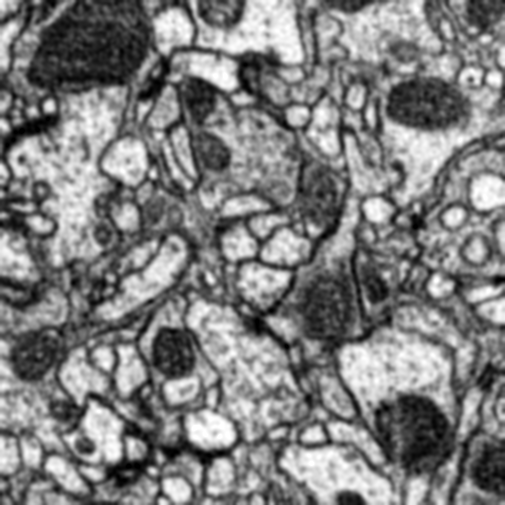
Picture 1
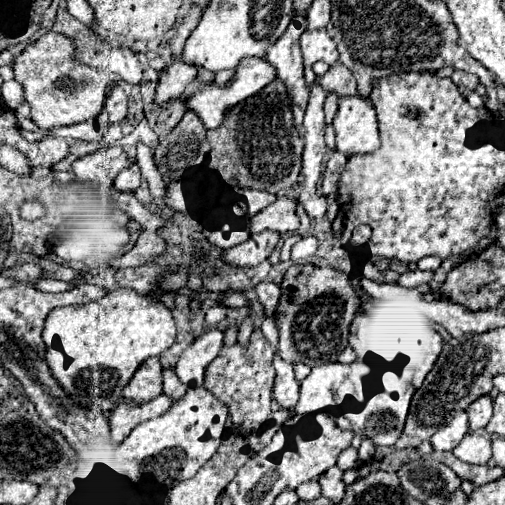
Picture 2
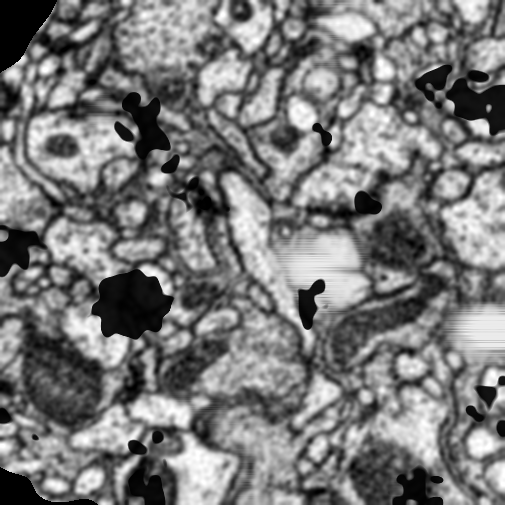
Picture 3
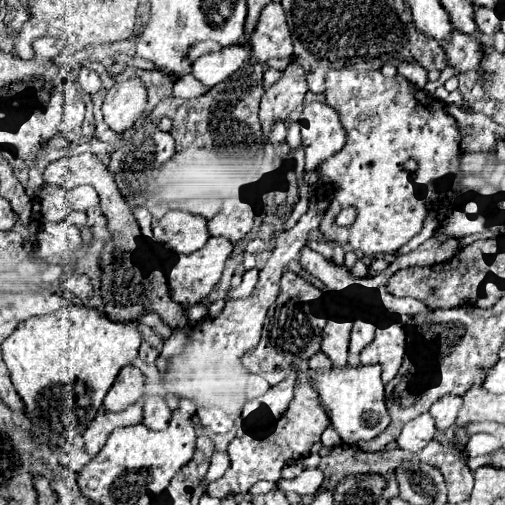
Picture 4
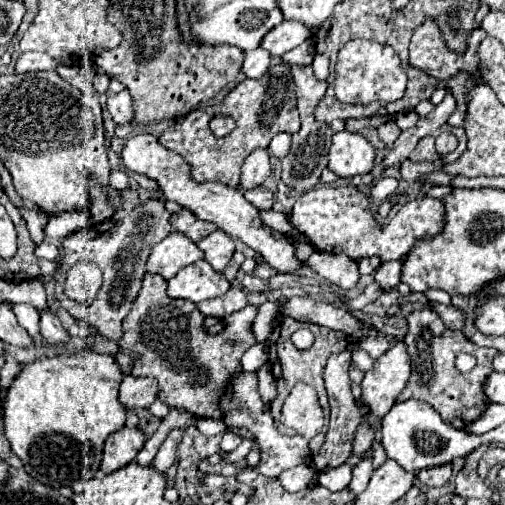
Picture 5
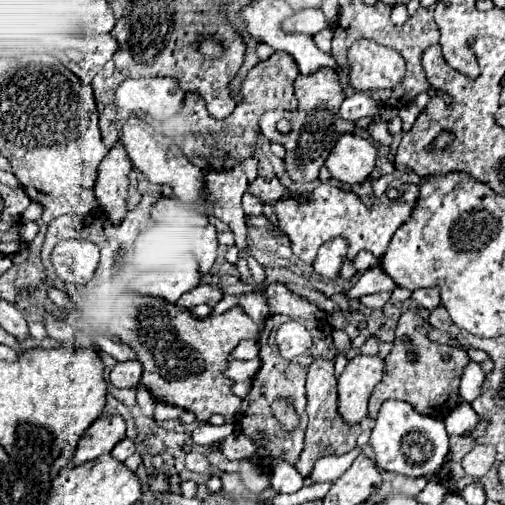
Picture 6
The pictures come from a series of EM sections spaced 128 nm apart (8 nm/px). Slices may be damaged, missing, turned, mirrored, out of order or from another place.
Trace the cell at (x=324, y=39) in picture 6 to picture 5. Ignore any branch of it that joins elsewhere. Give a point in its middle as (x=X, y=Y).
(x=321, y=69)

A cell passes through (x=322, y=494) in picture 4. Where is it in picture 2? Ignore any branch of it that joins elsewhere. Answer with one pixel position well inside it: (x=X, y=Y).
(x=332, y=484)

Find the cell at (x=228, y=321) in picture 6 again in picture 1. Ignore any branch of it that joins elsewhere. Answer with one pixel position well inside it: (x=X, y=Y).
(x=322, y=308)

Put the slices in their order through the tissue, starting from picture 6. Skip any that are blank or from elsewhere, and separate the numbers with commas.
6, 5, 3, 1, 4, 2

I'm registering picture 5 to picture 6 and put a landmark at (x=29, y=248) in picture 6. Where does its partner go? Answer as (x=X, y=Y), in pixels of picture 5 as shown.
(x=38, y=272)

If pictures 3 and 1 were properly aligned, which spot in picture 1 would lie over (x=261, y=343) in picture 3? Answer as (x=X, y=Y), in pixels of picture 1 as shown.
(x=249, y=170)

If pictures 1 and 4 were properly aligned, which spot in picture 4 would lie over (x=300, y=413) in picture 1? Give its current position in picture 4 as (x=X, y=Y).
(x=165, y=405)

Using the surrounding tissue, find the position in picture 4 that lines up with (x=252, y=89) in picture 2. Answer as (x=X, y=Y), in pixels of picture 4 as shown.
(x=210, y=86)

